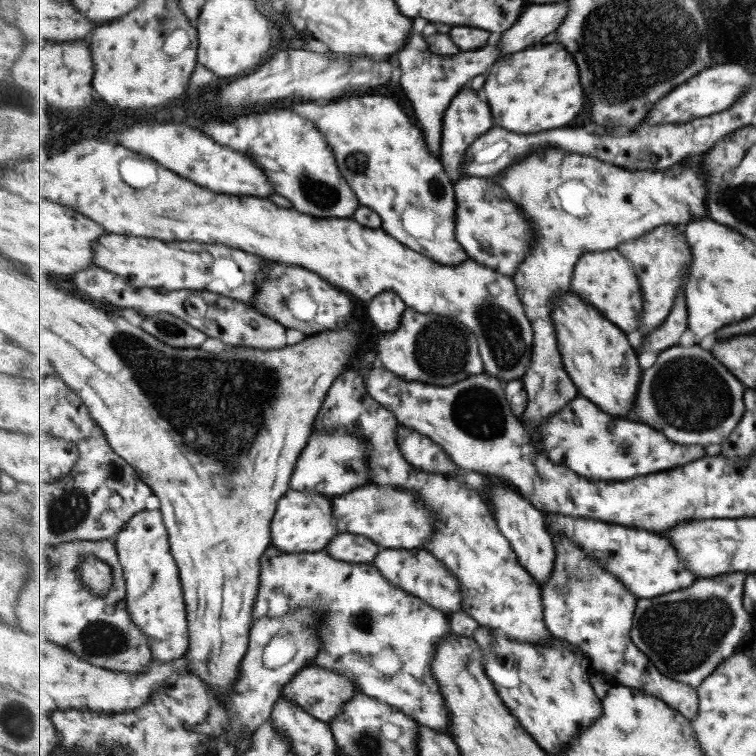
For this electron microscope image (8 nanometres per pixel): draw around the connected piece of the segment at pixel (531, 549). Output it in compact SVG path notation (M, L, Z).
M491 485L491 494L489 501L494 507L494 517L497 524L500 525L500 531L508 537L508 541L515 549L520 563L528 568L537 583L541 586L549 583L553 578L553 569L556 566L557 552L552 534L548 531L545 512L538 509L529 499L526 499L519 491L513 490L507 485Z

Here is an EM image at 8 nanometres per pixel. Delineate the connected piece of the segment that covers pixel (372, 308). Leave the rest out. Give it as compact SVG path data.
M385 292L383 296L376 296L367 306L367 318L381 332L395 332L401 324L401 318L408 307L405 302L393 292Z

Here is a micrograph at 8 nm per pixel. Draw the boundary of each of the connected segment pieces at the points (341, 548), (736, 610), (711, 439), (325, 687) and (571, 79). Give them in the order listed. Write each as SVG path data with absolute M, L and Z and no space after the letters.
M341 534L332 540L327 551L329 555L348 563L373 563L380 554L382 546L376 541L357 534Z
M739 571L717 578L700 578L691 588L670 592L653 600L640 599L632 628L633 642L641 652L651 658L651 662L667 675L667 678L685 682L698 689L721 663L735 654L742 640L754 629L755 620L744 606L745 581L748 575Z
M698 344L689 347L675 345L662 351L656 361L643 370L640 381L640 394L637 395L636 408L632 417L653 428L661 430L672 441L682 445L723 444L741 424L746 408L745 393L747 386L731 370L715 358L713 352L703 350Z
M308 665L301 669L293 678L292 682L284 688L283 696L301 705L307 712L312 713L318 720L330 723L344 711L345 704L353 700L359 693L359 687L349 680L347 676L341 675L335 669L328 669L319 665Z
M561 43L537 44L525 52L511 54L507 56L507 64L513 64L519 70L519 76L509 86L499 82L497 70L493 68L485 84L485 94L489 98L495 124L517 134L535 134L563 128L583 110L585 94L579 80L579 68L573 54L569 54Z

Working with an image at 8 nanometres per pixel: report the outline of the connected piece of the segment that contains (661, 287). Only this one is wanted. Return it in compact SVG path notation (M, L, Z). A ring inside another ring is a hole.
M667 224L648 232L648 235L644 235L641 239L624 242L619 250L624 256L629 256L629 261L635 264L638 278L643 284L644 315L641 318L639 332L647 337L667 320L679 292L683 290L683 282L687 280L689 268L694 260L691 245L684 227Z

